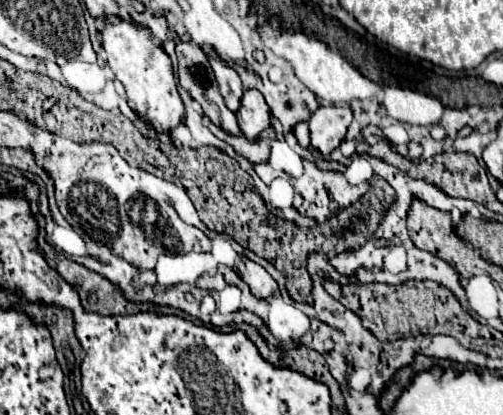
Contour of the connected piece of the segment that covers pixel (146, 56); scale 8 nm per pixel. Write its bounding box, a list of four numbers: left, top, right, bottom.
[102,16,184,132]

